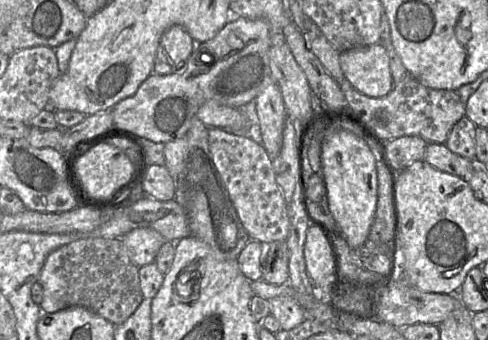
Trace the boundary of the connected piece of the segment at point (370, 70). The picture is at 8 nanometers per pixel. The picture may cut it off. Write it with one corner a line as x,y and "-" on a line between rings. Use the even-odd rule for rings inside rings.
380,43
340,52
339,60
346,80
360,93
379,98
392,90
389,56

